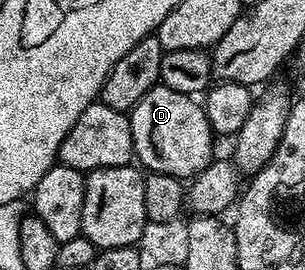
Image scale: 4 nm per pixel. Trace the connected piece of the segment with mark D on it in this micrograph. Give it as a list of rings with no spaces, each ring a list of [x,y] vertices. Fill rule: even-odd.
[[[158,83],[149,88],[143,99],[139,99],[137,106],[128,114],[128,119],[136,160],[148,172],[192,179],[214,160],[215,134],[200,100],[171,91],[171,87]]]

